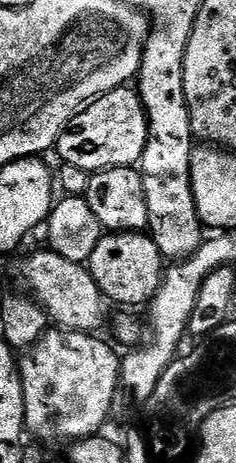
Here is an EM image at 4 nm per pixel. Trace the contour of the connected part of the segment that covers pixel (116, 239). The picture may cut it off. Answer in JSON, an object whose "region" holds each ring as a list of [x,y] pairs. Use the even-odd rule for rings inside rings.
{"region":[[[146,231],[105,234],[97,242],[97,250],[93,250],[89,271],[99,289],[103,291],[104,297],[112,305],[146,305],[157,294],[163,281],[163,255],[164,249],[159,248],[157,242],[153,242],[153,238]]]}

